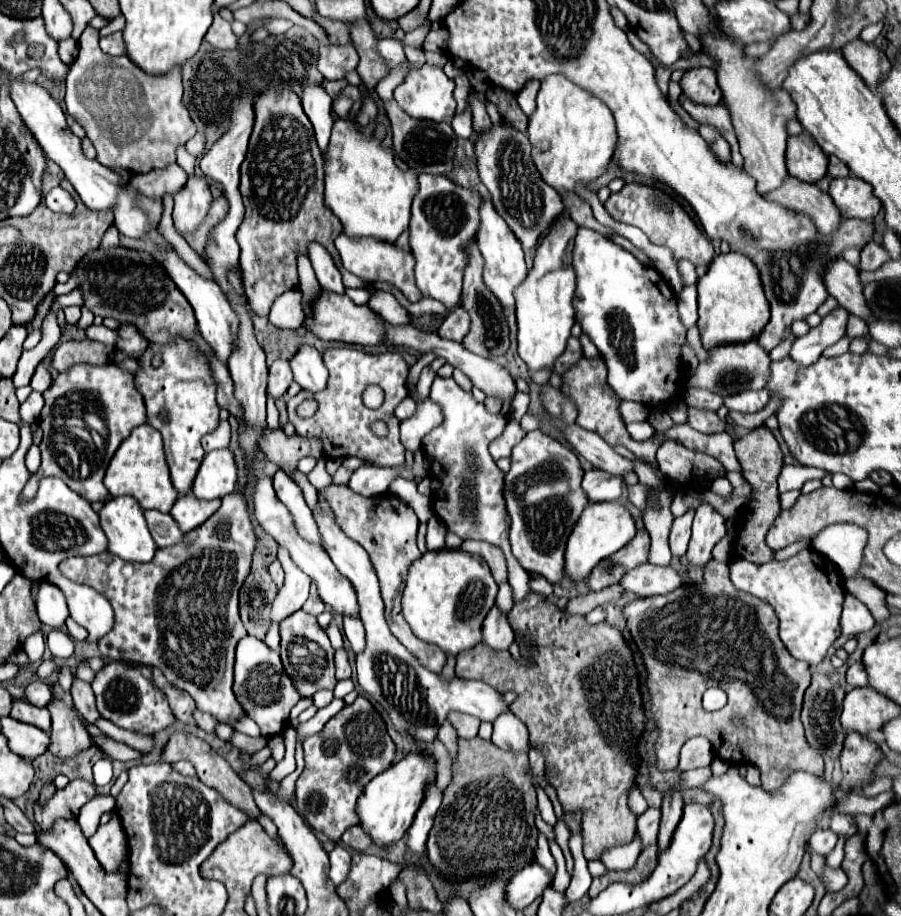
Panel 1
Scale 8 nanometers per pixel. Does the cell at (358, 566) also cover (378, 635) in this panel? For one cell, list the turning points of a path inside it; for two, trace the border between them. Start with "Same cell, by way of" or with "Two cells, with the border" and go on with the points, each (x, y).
Same cell, by way of (374, 602)

